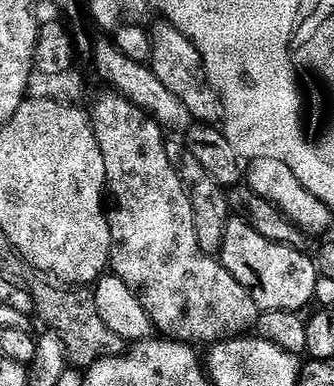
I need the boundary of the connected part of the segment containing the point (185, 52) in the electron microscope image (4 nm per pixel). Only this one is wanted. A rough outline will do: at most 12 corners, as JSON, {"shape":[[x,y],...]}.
{"shape":[[164,21],[148,62],[194,120],[216,124],[221,100],[199,49]]}

